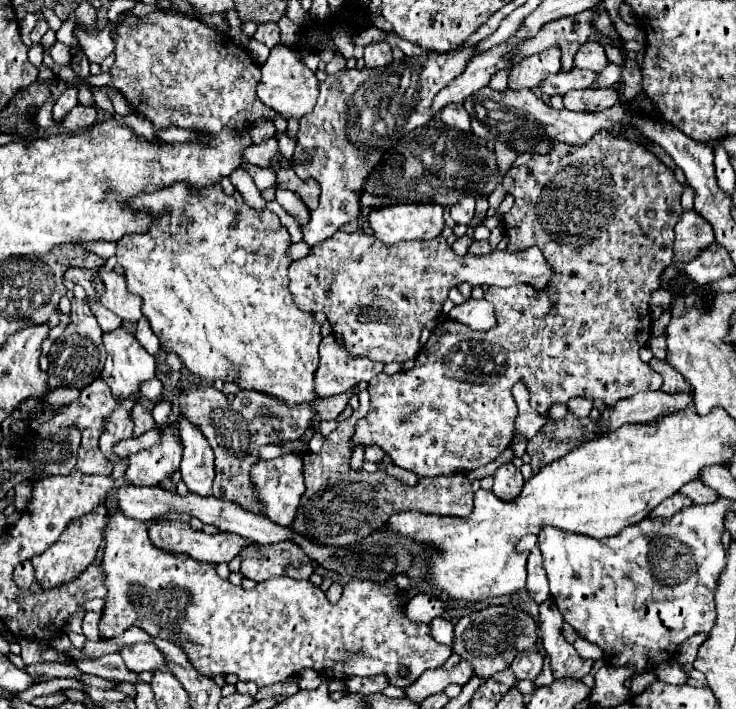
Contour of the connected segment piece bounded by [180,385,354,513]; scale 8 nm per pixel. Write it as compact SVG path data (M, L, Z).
M188 385L180 393L180 415L192 421L192 425L196 425L204 433L210 447L214 449L216 457L214 497L238 503L252 513L260 513L260 505L254 501L256 491L248 475L250 467L256 465L258 461L258 449L266 443L284 443L302 437L304 431L310 427L312 417L320 417L324 421L336 419L344 411L352 395L354 395L352 391L346 391L342 395L318 399L310 405L306 403L288 407L282 405L282 401L276 401L256 391L238 391L234 401L228 401L226 395L222 391L216 391L212 385Z

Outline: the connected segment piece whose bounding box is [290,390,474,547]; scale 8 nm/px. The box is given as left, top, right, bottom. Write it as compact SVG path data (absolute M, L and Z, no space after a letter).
M367 390L358 393L359 407L352 415L338 423L338 429L332 431L318 455L304 455L304 479L306 493L302 495L298 515L290 525L300 535L316 541L320 545L338 545L346 547L358 543L382 529L390 515L404 511L422 511L422 513L438 513L438 515L458 515L466 517L472 513L472 483L466 475L456 477L422 477L416 487L408 487L402 481L396 481L384 471L366 473L354 471L350 467L350 439L354 427L360 418L364 418L370 409L370 395Z

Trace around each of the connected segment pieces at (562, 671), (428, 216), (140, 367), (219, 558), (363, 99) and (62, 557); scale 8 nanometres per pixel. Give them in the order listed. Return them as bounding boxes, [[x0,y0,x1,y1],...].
[[538,599,594,679],[368,203,444,245],[100,327,156,401],[148,521,254,563],[294,45,476,247],[32,505,108,589]]

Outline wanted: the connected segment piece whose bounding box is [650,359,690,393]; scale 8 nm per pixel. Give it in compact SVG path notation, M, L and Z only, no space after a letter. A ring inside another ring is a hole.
M652 359L650 361L650 367L662 375L664 379L664 385L662 385L662 391L666 393L680 393L680 391L686 391L690 387L690 383L672 367L668 365L666 361L660 361L660 359Z

